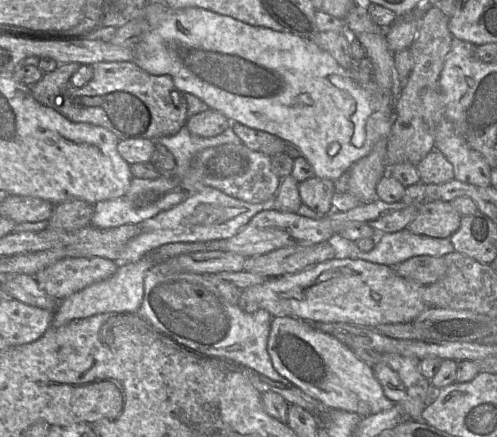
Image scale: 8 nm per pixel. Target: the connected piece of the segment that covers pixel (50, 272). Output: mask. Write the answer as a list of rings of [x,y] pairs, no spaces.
[[[103,257],[64,258],[38,272],[38,286],[61,301],[70,295],[114,275],[118,264]]]

